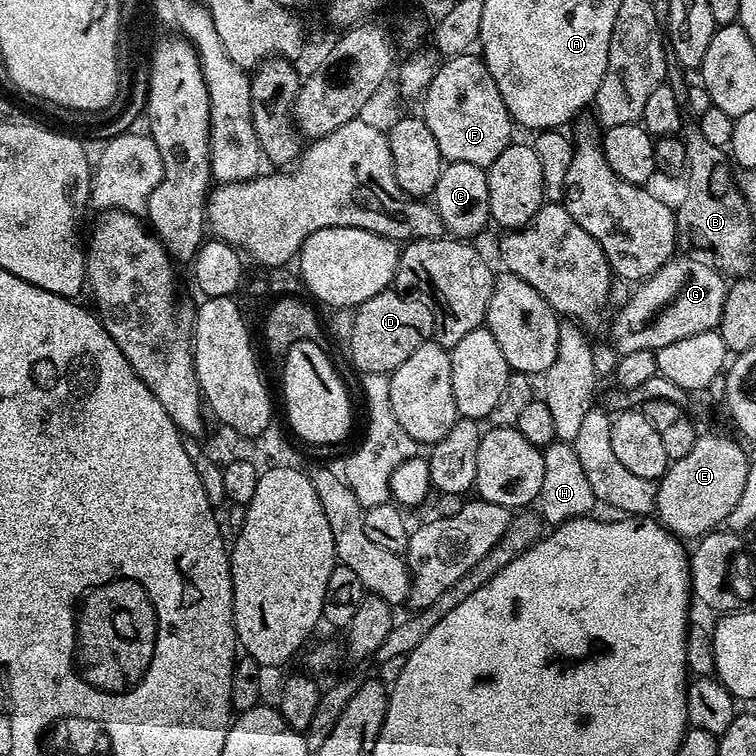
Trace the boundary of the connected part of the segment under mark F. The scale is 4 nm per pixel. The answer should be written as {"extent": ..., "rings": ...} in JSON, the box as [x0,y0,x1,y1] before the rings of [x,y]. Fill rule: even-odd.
{"extent":[422,54,514,169],"rings":[[[461,54],[447,57],[437,67],[428,91],[422,97],[422,119],[438,142],[438,150],[448,162],[470,162],[487,169],[513,143],[514,121],[498,94],[494,78],[479,55]]]}

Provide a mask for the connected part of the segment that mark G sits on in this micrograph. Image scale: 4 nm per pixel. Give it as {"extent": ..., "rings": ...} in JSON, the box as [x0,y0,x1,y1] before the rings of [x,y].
{"extent":[610,254,728,356],"rings":[[[681,254],[673,255],[672,259],[667,260],[661,266],[659,270],[654,273],[653,276],[649,276],[647,280],[637,283],[636,288],[632,292],[632,297],[621,306],[616,312],[616,317],[611,317],[610,328],[612,324],[612,344],[617,348],[617,353],[620,356],[625,356],[626,354],[634,354],[634,350],[650,350],[655,352],[656,349],[662,346],[670,346],[670,342],[679,342],[682,338],[690,338],[690,334],[702,334],[703,332],[710,332],[720,327],[720,319],[724,313],[724,303],[726,302],[726,294],[728,293],[728,284],[726,283],[725,277],[721,275],[719,271],[711,264],[712,268],[708,264],[703,264],[700,260],[691,260],[688,256],[680,256]]]}

